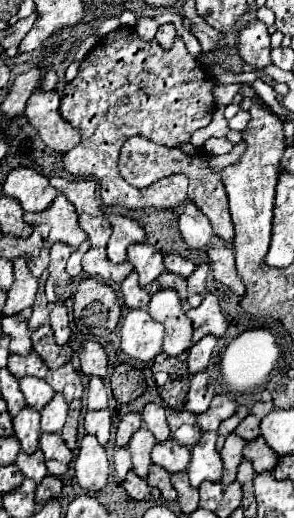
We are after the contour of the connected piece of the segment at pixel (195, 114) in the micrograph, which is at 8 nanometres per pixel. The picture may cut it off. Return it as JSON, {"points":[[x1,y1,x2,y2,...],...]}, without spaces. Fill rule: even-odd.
{"points":[[121,26,115,32,109,32,87,54,79,66,77,78,63,90,59,112,73,128,81,130,81,142,63,154,63,168,73,176,97,180,105,206,181,206,187,200,185,174,165,176,147,188,133,188,119,174,119,150,131,136,145,136,163,146,189,142,191,132,205,128,211,122,215,110,211,94,213,86,215,82,209,70,197,64,195,56,187,52,181,38,175,38,175,46,167,52,155,40,143,42,135,28]]}

